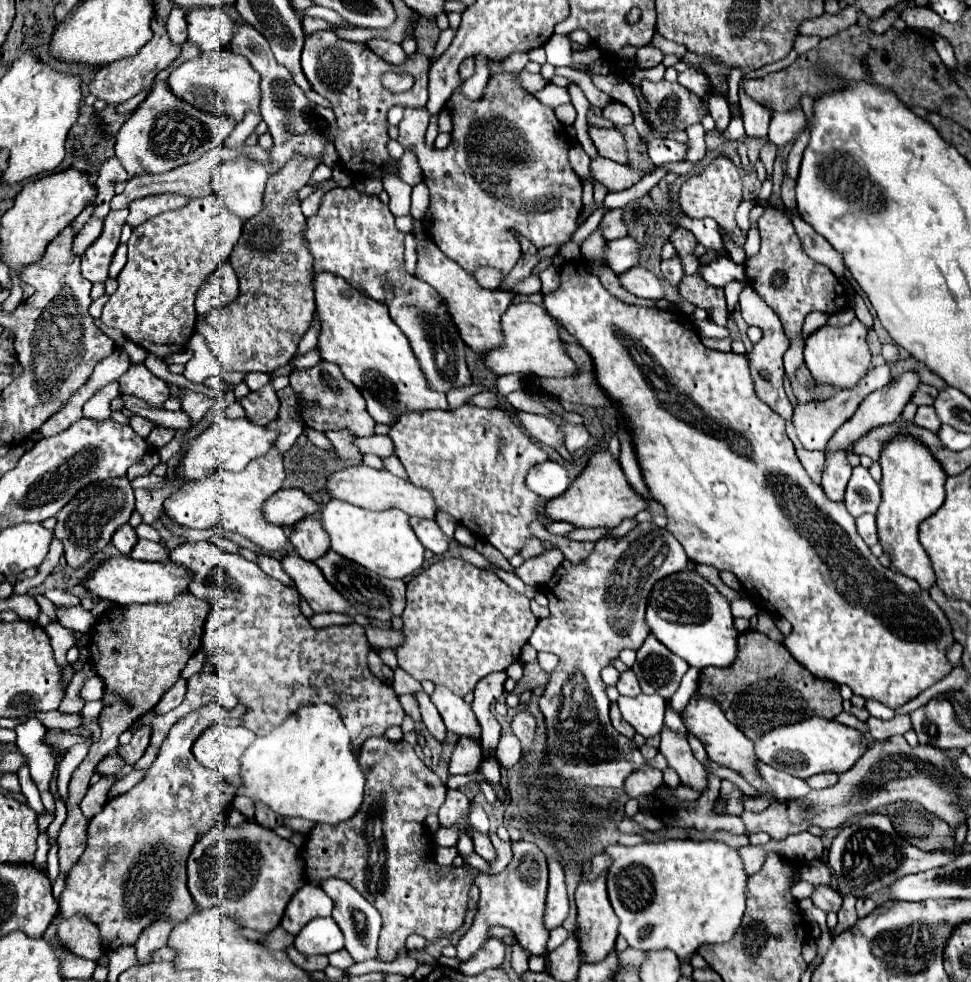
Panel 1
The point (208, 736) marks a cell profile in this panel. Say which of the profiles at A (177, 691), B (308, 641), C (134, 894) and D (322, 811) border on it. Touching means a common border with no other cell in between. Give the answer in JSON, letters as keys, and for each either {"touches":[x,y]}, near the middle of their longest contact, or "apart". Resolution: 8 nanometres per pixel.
{"A":"apart","B":{"touches":[249,729]},"C":{"touches":[201,763]},"D":{"touches":[238,759]}}

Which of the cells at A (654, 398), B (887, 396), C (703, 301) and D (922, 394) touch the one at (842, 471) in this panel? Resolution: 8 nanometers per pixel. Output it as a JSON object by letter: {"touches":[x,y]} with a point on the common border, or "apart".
{"A":{"touches":[828,496]},"B":{"touches":[836,452]},"C":"apart","D":"apart"}

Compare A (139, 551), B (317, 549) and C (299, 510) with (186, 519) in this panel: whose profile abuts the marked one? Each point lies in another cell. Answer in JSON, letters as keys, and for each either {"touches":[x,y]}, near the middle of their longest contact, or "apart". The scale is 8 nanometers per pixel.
{"A":"apart","B":{"touches":[291,543]},"C":{"touches":[261,511]}}

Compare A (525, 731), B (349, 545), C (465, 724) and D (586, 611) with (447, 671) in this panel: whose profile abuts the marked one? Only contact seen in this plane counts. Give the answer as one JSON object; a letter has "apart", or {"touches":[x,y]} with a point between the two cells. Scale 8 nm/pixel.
{"A":"apart","B":{"touches":[413,575]},"C":{"touches":[449,690]},"D":{"touches":[533,631]}}

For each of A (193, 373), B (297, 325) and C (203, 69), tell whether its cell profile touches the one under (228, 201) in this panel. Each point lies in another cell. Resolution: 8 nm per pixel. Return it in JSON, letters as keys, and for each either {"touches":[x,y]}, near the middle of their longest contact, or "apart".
{"A":"apart","B":{"touches":[262,201]},"C":"apart"}

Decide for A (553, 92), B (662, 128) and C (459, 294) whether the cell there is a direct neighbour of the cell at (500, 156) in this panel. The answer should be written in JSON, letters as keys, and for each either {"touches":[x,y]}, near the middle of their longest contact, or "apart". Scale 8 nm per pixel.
{"A":{"touches":[542,103]},"B":"apart","C":{"touches":[450,257]}}

